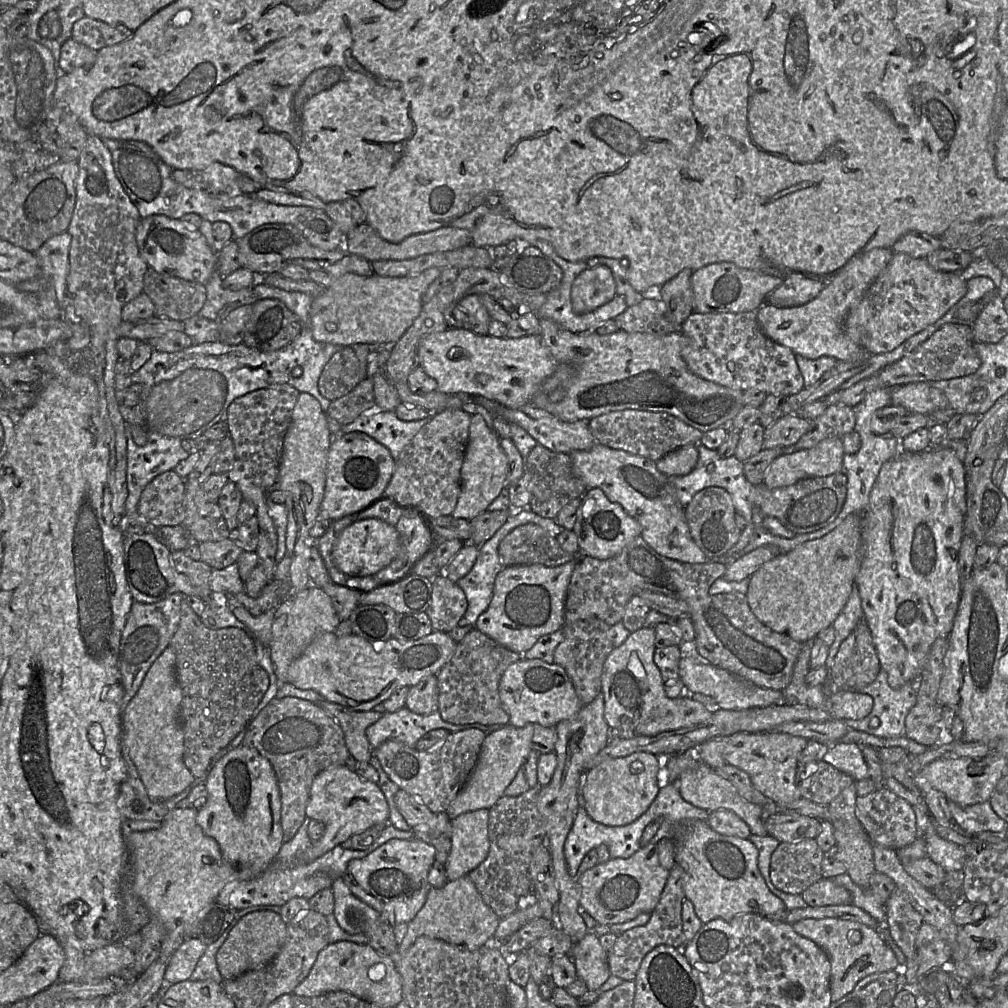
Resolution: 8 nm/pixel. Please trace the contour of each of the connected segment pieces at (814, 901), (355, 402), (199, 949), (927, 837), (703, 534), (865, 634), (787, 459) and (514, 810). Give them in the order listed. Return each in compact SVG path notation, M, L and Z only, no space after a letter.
M822 878L807 888L802 894L811 907L852 904L851 893L831 879Z
M365 377L350 393L331 401L327 415L343 426L371 408L377 408L373 380L372 377Z
M197 937L186 938L173 953L164 973L164 982L174 984L191 978L207 945Z
M914 809L916 816L916 838L923 838L928 857L945 872L963 869L966 853L963 847L941 838L927 812Z
M718 486L699 491L685 507L690 535L709 559L724 555L739 541L742 531L736 525L735 515L736 510L730 494Z
M863 618L841 643L830 669L835 690L859 690L881 671L870 628Z
M830 436L810 448L774 459L766 471L763 483L774 489L806 478L828 476L842 471L844 456L842 437Z
M537 784L519 796L502 795L489 809L489 852L484 861L469 872L483 901L503 919L518 908L516 895L518 875L529 875L529 864L536 848L546 843L546 823L537 809L542 786Z

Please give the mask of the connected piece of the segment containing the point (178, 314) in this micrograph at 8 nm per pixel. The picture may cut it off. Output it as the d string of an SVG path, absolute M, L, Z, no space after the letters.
M148 266L143 293L153 302L155 316L184 322L197 315L206 301L203 284L160 274Z

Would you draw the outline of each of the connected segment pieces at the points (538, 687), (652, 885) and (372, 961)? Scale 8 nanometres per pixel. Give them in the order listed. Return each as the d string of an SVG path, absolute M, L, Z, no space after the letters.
M521 658L509 665L501 676L498 691L502 707L510 718L509 724L518 728L524 727L527 724L555 726L560 721L575 717L583 707L573 683L564 668L554 662L547 663L540 659L528 660Z
M649 843L629 858L610 858L575 878L581 892L580 906L599 924L606 925L629 921L644 912L651 913L660 900L669 872L659 862L657 844Z
M329 943L322 949L307 975L294 989L298 996L315 997L331 991L346 991L382 1007L396 1007L402 1000L402 977L393 959L379 954L368 943Z

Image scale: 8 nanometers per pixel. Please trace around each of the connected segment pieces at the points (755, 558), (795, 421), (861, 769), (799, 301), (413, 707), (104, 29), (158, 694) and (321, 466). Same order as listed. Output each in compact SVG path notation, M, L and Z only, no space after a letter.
M759 547L729 564L723 578L727 581L741 581L751 577L762 564L779 554L781 553L774 547Z
M795 414L783 415L765 429L762 448L794 445L810 428L811 421Z
M838 742L830 746L823 760L850 775L855 781L870 778L869 766L861 746L857 743Z
M792 274L769 294L767 303L779 307L800 306L814 299L824 287L819 280Z
M429 675L409 688L405 707L417 714L428 715L438 710L438 696L437 677Z
M84 16L73 24L72 38L93 50L122 42L132 36L134 31L124 25L111 25Z
M169 645L153 662L139 690L122 714L122 748L127 750L136 766L147 794L151 799L157 801L166 800L181 793L195 779L183 761L184 733L179 720L182 698L182 690L176 677L176 655L174 649Z
M301 392L284 437L277 481L279 489L286 493L284 503L288 509L286 555L291 559L290 585L293 593L302 591L312 584L308 575L310 548L307 546L307 539L320 513L320 505L324 497L327 456L331 440L327 416L319 401L311 394Z

